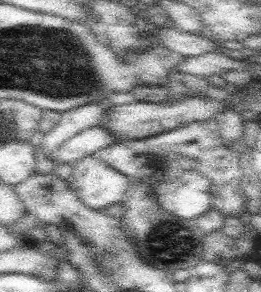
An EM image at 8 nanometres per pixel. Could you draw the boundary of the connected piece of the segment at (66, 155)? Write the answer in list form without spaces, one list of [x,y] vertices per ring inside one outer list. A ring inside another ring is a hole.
[[[103,124],[89,128],[84,132],[72,137],[69,142],[63,143],[53,156],[55,167],[64,163],[77,163],[85,156],[91,156],[101,149],[111,147],[115,143],[120,143],[121,139],[115,138],[109,128]]]

